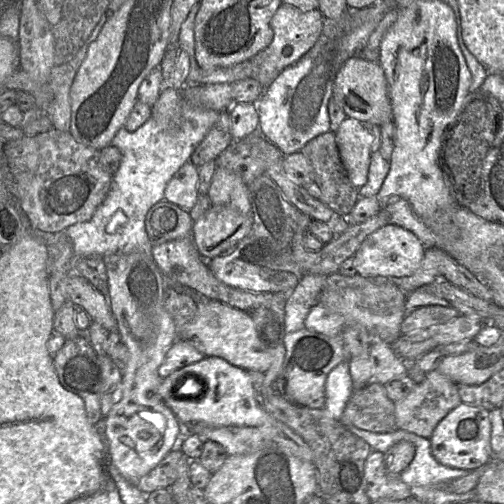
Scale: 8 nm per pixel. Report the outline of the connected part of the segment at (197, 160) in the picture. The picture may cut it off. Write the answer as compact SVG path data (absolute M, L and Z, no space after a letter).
M229 110L218 113L219 119L191 155L190 162L196 167L216 160L234 141L230 132Z

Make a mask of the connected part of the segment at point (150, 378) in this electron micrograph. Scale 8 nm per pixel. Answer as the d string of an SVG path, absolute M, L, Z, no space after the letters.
M140 252L115 253L104 257L109 285L110 307L118 324L121 341L127 347L128 359L122 370L121 399L104 420L104 439L112 461L120 475L133 485L153 470L178 444L185 434L184 427L163 401L159 389L162 378L158 369L172 344L177 340L175 323L164 307L167 288L165 276L152 256Z

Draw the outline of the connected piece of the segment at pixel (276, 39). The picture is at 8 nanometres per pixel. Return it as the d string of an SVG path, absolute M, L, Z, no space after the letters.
M282 3L270 21L273 31L271 43L249 59L251 63L250 78L257 80L265 90L284 69L297 63L308 53L321 34L323 23L324 16L319 9L305 11Z

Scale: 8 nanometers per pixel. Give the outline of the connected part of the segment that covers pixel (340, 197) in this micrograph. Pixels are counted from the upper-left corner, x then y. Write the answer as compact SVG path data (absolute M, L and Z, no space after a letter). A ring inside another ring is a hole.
M331 131L310 140L301 151L314 169L314 182L318 185L321 196L319 200L338 214L349 217L359 200L359 189L350 181L341 161L335 134Z

